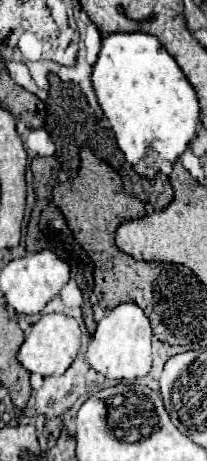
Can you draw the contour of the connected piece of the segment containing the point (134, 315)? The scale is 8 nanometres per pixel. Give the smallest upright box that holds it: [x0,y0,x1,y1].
[86,304,152,382]

